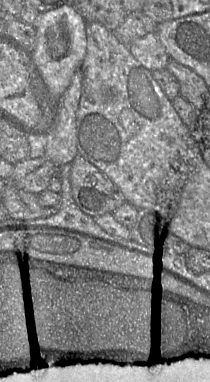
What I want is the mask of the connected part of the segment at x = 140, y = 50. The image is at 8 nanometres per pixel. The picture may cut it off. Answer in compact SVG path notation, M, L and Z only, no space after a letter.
M155 32L148 33L127 46L133 57L150 71L165 69L171 59Z

